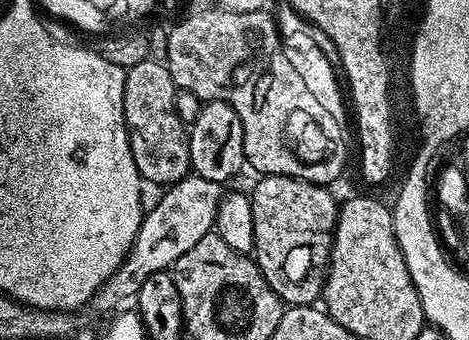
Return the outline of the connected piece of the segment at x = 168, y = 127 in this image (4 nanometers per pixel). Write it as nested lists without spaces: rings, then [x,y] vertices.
[[[149,59],[136,63],[135,66],[126,69],[124,79],[124,119],[126,130],[130,136],[130,150],[132,159],[138,168],[138,174],[143,182],[161,187],[175,185],[178,181],[191,176],[190,167],[190,135],[188,125],[180,119],[176,107],[177,92],[170,69],[163,62]]]

